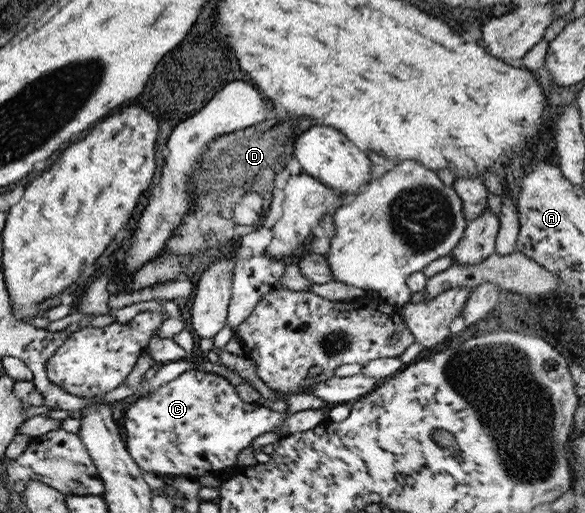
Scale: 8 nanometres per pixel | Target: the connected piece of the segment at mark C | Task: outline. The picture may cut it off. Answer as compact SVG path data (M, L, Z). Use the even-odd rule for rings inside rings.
M187 370L175 377L175 379L169 381L169 383L164 383L151 391L148 391L146 394L139 396L132 404L123 409L123 415L121 419L120 428L124 436L123 440L126 444L126 450L128 455L133 459L133 462L136 463L137 468L141 469L142 472L154 473L159 476L164 475L188 475L196 479L200 475L206 474L215 474L219 475L225 469L230 467L235 467L237 453L241 449L250 446L253 443L253 439L266 431L277 431L280 430L282 433L281 437L285 435L294 434L297 432L307 431L315 427L321 420L326 417L325 409L321 410L312 410L308 409L305 411L296 411L295 413L284 413L273 411L264 405L257 404L256 402L247 403L243 401L234 390L234 387L227 381L223 376L216 376L211 372L204 372L199 370Z

